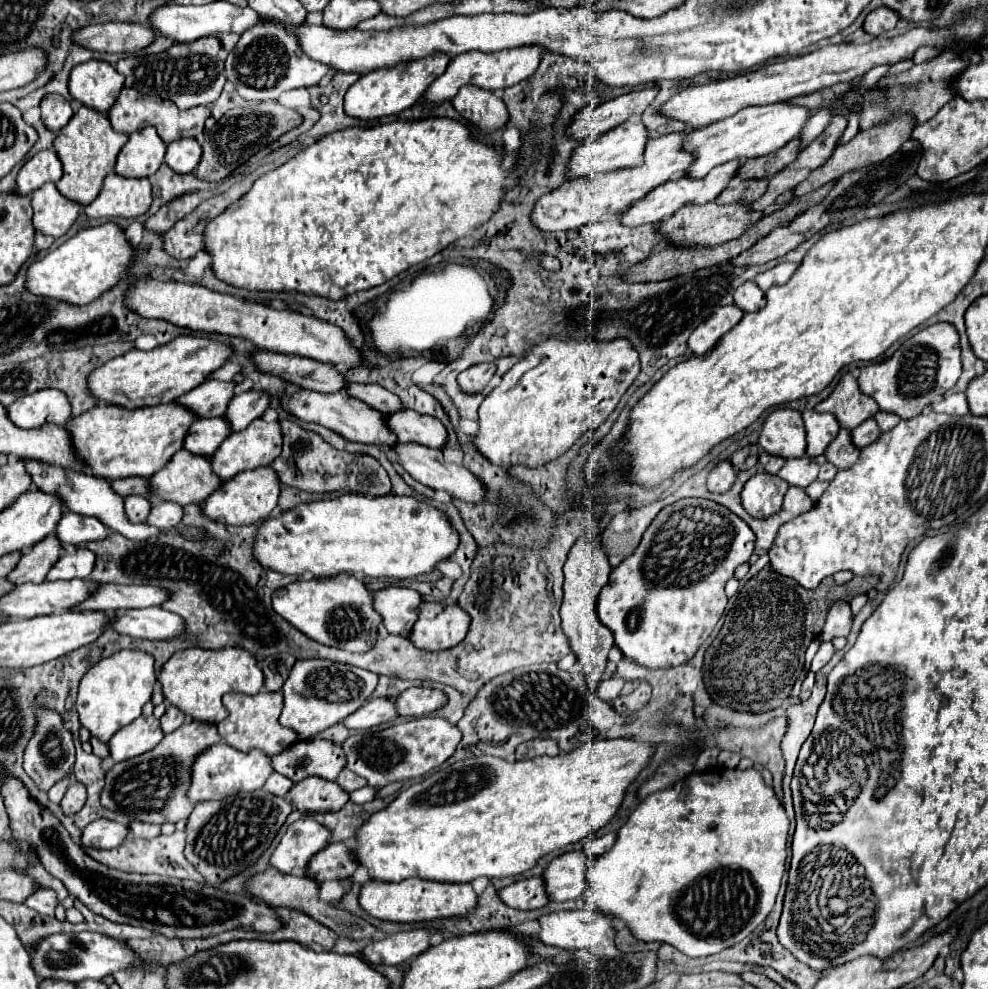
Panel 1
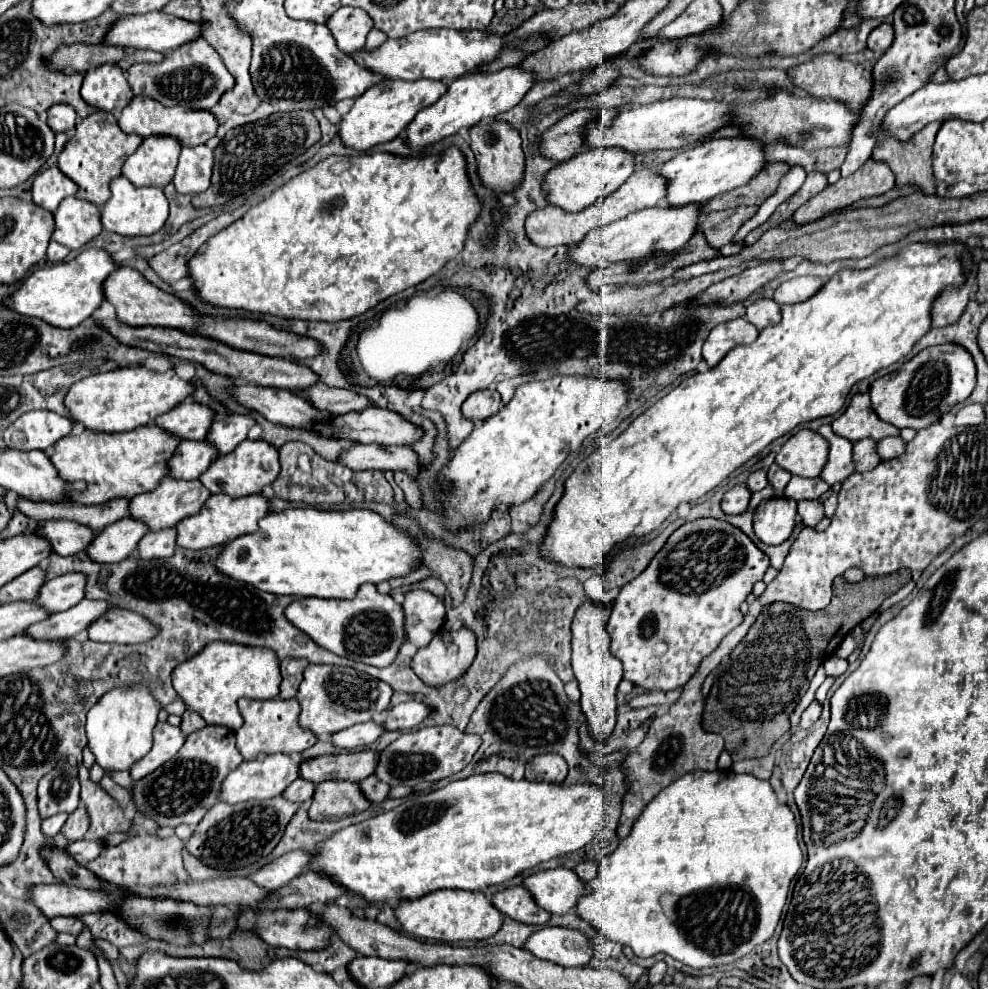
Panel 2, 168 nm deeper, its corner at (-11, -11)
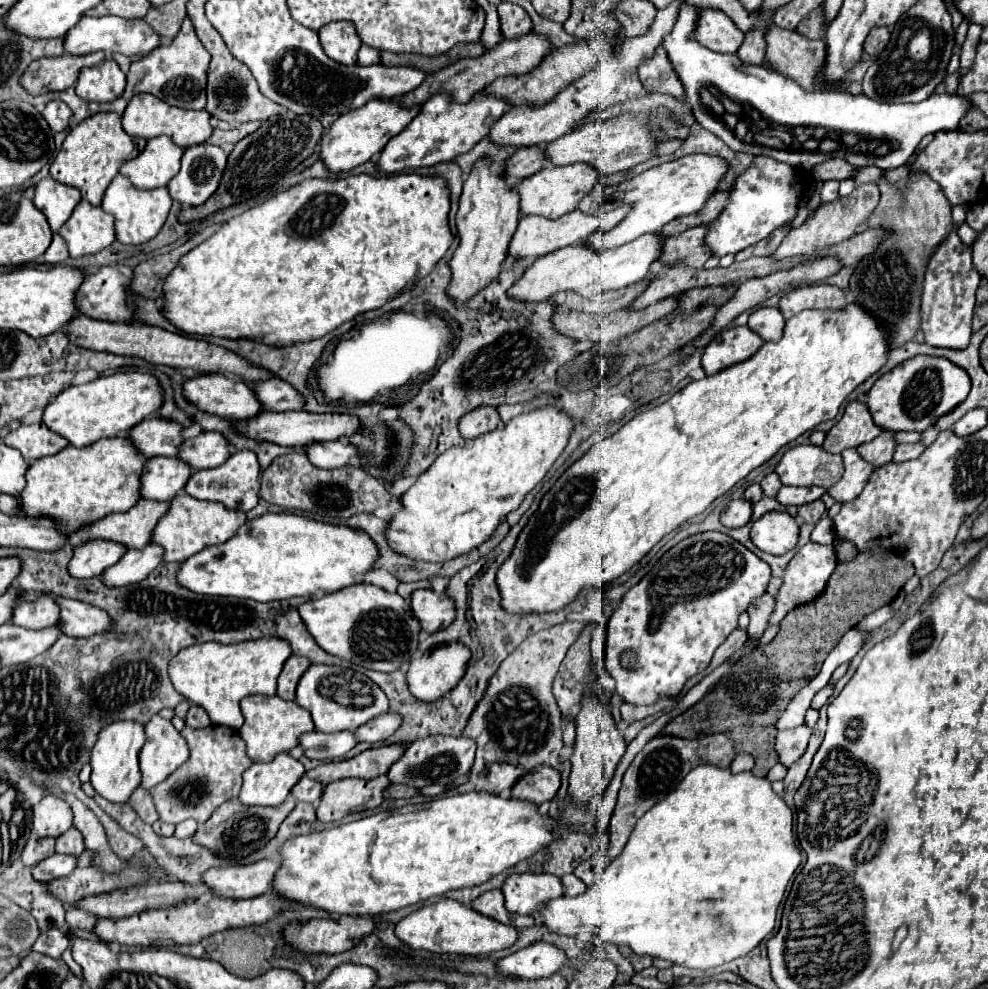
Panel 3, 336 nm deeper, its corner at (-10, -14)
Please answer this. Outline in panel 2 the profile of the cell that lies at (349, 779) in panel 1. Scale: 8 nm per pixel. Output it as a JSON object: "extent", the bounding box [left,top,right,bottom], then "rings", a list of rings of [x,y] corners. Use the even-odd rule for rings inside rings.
{"extent":[360,775,390,803],"rings":[[[374,775],[366,777],[364,781],[360,781],[360,787],[362,787],[366,799],[372,801],[372,803],[382,803],[382,801],[388,797],[388,791],[390,791],[390,787],[388,787],[386,783],[382,783],[382,781],[380,781],[378,777],[374,777]]]}

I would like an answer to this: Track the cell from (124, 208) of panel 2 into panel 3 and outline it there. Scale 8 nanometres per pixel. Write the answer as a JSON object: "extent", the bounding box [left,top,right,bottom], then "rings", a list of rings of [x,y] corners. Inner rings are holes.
{"extent":[101,174,171,244],"rings":[[[117,174],[109,188],[105,190],[101,208],[115,218],[115,238],[121,244],[143,244],[157,236],[161,230],[169,210],[171,210],[171,196],[167,188],[155,188],[155,190],[137,190],[125,176]]]}

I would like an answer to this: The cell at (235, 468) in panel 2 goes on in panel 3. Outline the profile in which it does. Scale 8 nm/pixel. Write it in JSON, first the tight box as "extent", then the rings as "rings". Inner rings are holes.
{"extent":[185,450,261,510],"rings":[[[251,450],[235,452],[225,464],[209,470],[197,470],[191,474],[185,492],[199,500],[211,500],[211,502],[223,502],[227,508],[233,510],[251,510],[259,502],[259,488],[261,488],[261,466],[257,460],[257,454]]]}

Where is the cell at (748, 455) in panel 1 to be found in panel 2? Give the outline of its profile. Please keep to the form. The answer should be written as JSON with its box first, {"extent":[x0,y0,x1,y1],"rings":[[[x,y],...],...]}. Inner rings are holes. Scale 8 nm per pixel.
{"extent":[746,471,768,491],"rings":[[[754,471],[754,473],[748,477],[748,481],[746,481],[746,487],[748,487],[750,491],[762,491],[766,485],[768,485],[768,481],[766,481],[766,473],[764,473],[764,471]]]}

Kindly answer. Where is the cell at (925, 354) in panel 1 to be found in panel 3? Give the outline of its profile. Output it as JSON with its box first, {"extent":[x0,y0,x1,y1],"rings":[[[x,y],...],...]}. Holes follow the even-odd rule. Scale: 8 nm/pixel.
{"extent":[869,356,971,432],"rings":[[[915,356],[883,374],[869,390],[869,412],[877,426],[891,432],[923,432],[941,416],[959,406],[971,390],[971,378],[963,368],[941,356]]]}

